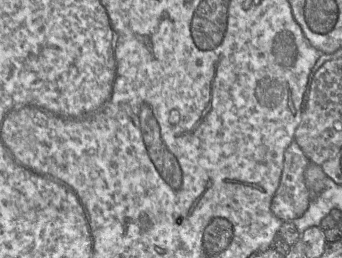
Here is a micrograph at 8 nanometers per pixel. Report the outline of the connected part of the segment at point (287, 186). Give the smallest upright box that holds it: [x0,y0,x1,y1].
[271,140,310,221]

